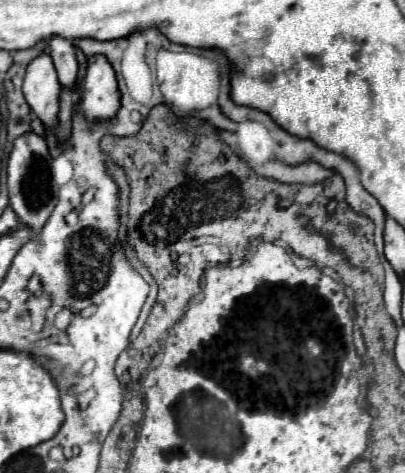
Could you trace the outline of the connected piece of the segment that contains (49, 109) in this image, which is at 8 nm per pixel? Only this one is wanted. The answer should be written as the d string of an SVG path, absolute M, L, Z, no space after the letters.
M41 52L27 64L23 78L23 94L27 104L35 110L35 114L45 126L57 124L59 90L61 84L57 80L53 60L47 52Z

